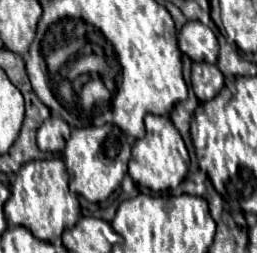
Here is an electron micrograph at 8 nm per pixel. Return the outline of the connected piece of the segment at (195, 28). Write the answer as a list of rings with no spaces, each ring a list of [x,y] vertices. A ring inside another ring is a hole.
[[[197,20],[187,22],[179,32],[179,50],[187,54],[193,62],[215,64],[219,56],[219,44],[211,28],[203,26]]]

